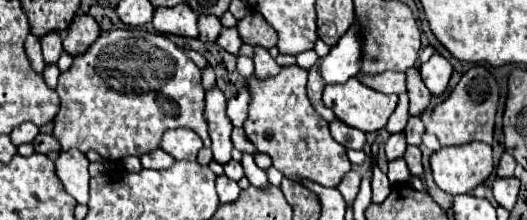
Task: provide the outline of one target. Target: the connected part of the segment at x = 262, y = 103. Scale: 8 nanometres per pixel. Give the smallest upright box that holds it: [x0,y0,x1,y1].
[244,67,350,187]

